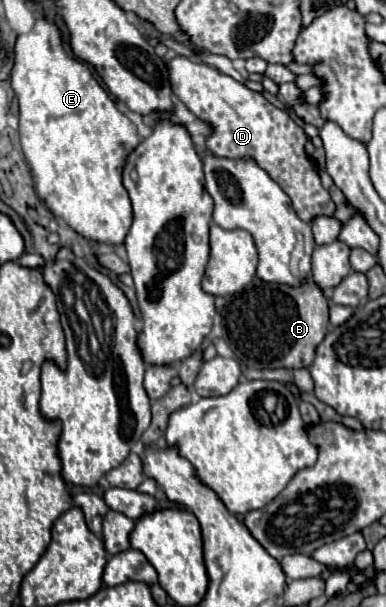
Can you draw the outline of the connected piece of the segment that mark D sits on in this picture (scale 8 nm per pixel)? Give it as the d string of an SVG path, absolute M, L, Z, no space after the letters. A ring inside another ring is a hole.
M175 56L167 62L167 70L175 96L185 102L199 120L213 128L205 138L205 148L213 156L257 162L287 192L297 216L307 224L317 216L333 216L335 204L329 192L321 186L319 174L305 152L307 136L287 112L271 104L263 94L249 90L245 84L207 64Z

